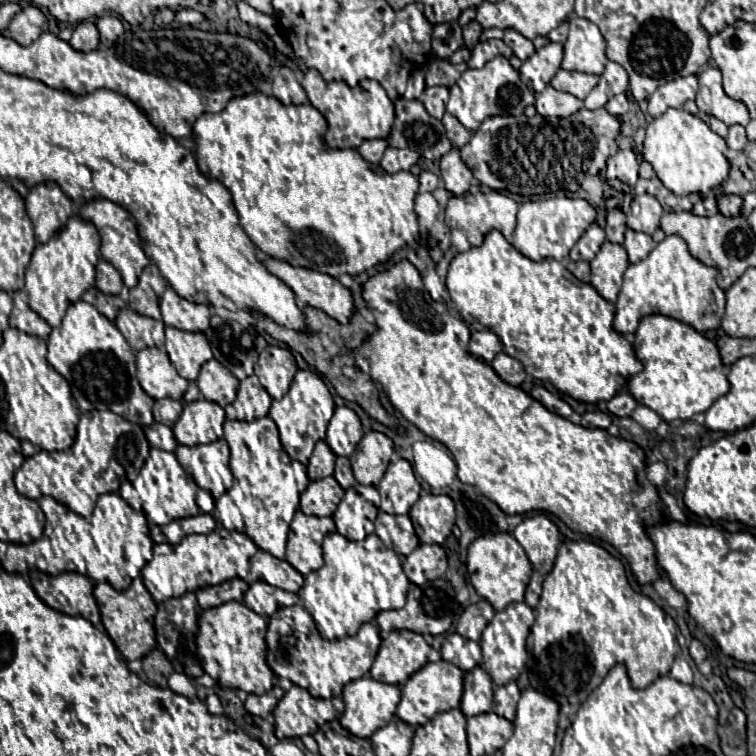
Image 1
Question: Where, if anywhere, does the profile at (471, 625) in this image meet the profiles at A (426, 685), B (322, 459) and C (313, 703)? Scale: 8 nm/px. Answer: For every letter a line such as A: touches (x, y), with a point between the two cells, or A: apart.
A: apart
B: apart
C: apart

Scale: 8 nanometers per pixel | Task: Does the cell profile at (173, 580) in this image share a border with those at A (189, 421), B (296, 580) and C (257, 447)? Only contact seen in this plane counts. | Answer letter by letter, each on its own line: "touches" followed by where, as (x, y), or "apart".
A: apart
B: touches (249, 561)
C: touches (241, 533)

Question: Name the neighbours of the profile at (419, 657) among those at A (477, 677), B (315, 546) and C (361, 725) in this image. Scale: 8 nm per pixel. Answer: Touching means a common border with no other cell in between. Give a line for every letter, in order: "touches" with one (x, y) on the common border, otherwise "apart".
A: apart
B: apart
C: touches (383, 681)

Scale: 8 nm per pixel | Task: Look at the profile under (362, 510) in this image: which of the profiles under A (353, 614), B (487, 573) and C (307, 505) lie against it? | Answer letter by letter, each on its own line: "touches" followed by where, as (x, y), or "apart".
A: touches (350, 539)
B: apart
C: touches (338, 503)

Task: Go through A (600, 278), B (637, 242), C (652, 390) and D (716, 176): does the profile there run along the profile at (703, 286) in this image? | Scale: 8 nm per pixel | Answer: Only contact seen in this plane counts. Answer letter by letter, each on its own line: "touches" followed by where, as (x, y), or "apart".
A: touches (622, 282)
B: touches (645, 256)
C: touches (669, 317)
D: apart

